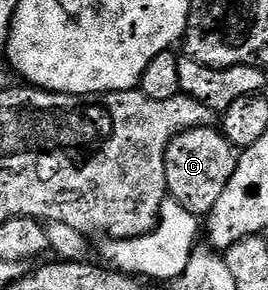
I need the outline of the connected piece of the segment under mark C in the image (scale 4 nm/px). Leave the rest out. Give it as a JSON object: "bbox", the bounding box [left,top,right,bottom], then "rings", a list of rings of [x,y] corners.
{"bbox":[165,126,236,217],"rings":[[[210,126],[183,131],[177,137],[173,137],[165,153],[168,196],[185,209],[189,209],[189,213],[197,217],[207,216],[213,205],[217,205],[221,193],[225,193],[225,185],[229,185],[229,177],[233,177],[236,158],[236,148],[231,146],[222,130]]]}

